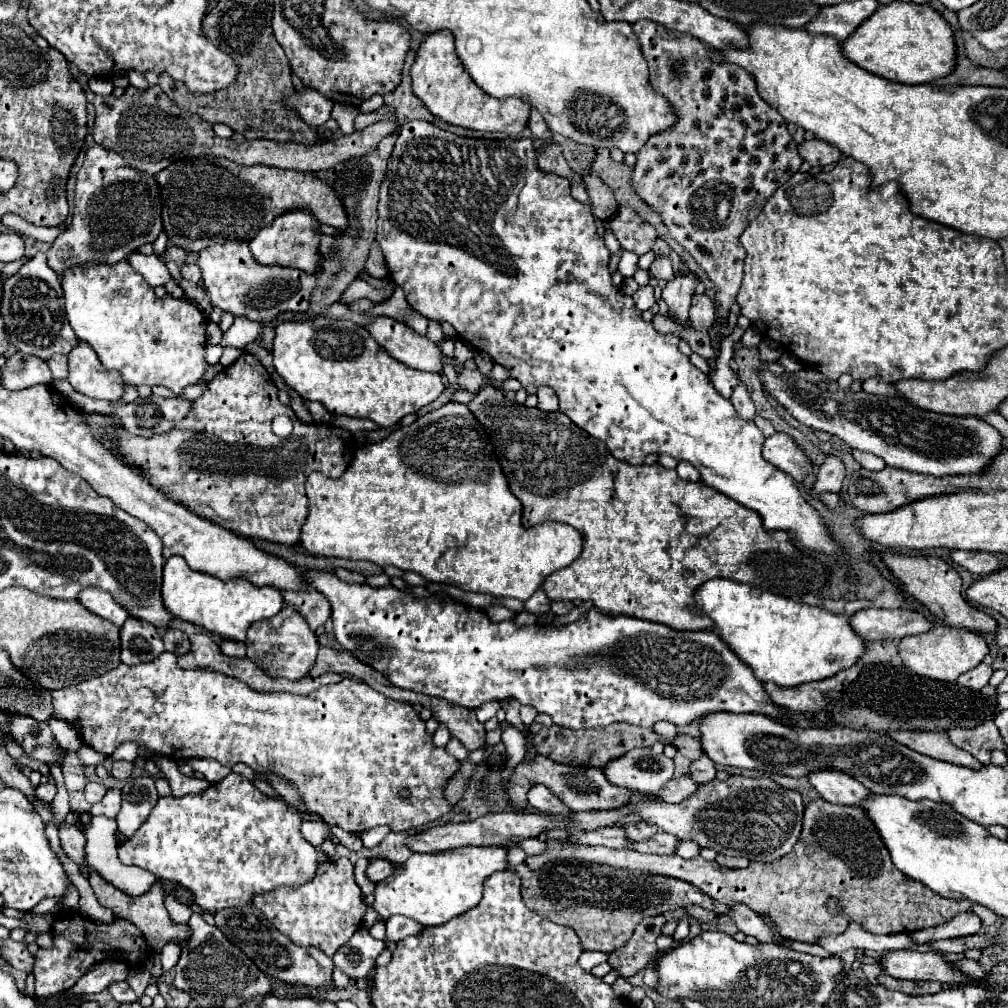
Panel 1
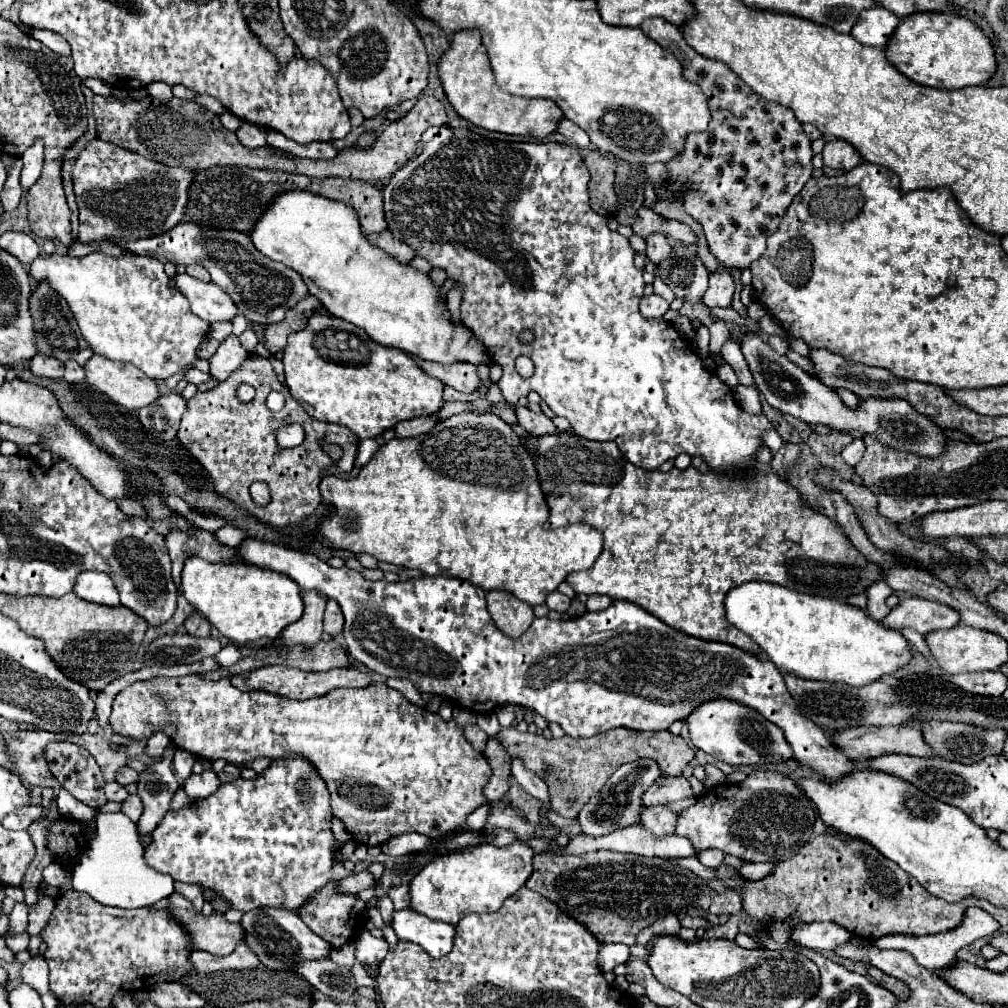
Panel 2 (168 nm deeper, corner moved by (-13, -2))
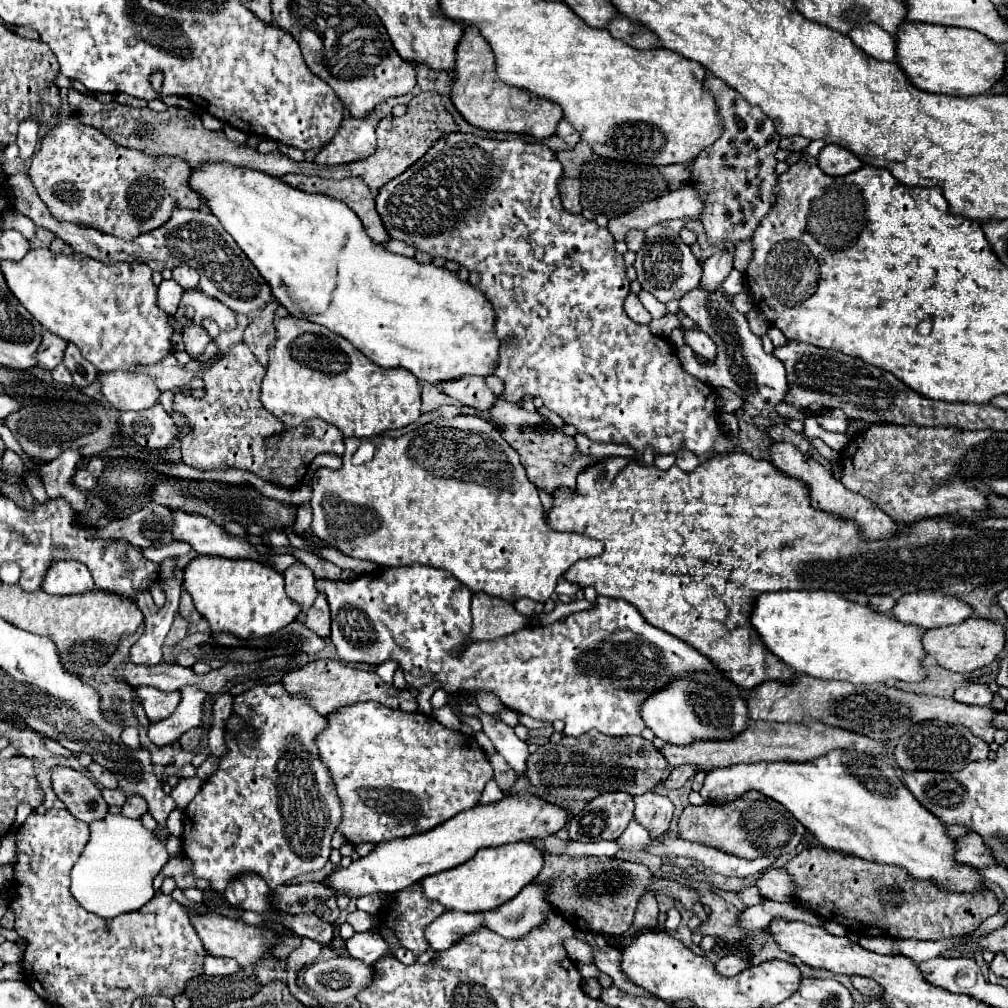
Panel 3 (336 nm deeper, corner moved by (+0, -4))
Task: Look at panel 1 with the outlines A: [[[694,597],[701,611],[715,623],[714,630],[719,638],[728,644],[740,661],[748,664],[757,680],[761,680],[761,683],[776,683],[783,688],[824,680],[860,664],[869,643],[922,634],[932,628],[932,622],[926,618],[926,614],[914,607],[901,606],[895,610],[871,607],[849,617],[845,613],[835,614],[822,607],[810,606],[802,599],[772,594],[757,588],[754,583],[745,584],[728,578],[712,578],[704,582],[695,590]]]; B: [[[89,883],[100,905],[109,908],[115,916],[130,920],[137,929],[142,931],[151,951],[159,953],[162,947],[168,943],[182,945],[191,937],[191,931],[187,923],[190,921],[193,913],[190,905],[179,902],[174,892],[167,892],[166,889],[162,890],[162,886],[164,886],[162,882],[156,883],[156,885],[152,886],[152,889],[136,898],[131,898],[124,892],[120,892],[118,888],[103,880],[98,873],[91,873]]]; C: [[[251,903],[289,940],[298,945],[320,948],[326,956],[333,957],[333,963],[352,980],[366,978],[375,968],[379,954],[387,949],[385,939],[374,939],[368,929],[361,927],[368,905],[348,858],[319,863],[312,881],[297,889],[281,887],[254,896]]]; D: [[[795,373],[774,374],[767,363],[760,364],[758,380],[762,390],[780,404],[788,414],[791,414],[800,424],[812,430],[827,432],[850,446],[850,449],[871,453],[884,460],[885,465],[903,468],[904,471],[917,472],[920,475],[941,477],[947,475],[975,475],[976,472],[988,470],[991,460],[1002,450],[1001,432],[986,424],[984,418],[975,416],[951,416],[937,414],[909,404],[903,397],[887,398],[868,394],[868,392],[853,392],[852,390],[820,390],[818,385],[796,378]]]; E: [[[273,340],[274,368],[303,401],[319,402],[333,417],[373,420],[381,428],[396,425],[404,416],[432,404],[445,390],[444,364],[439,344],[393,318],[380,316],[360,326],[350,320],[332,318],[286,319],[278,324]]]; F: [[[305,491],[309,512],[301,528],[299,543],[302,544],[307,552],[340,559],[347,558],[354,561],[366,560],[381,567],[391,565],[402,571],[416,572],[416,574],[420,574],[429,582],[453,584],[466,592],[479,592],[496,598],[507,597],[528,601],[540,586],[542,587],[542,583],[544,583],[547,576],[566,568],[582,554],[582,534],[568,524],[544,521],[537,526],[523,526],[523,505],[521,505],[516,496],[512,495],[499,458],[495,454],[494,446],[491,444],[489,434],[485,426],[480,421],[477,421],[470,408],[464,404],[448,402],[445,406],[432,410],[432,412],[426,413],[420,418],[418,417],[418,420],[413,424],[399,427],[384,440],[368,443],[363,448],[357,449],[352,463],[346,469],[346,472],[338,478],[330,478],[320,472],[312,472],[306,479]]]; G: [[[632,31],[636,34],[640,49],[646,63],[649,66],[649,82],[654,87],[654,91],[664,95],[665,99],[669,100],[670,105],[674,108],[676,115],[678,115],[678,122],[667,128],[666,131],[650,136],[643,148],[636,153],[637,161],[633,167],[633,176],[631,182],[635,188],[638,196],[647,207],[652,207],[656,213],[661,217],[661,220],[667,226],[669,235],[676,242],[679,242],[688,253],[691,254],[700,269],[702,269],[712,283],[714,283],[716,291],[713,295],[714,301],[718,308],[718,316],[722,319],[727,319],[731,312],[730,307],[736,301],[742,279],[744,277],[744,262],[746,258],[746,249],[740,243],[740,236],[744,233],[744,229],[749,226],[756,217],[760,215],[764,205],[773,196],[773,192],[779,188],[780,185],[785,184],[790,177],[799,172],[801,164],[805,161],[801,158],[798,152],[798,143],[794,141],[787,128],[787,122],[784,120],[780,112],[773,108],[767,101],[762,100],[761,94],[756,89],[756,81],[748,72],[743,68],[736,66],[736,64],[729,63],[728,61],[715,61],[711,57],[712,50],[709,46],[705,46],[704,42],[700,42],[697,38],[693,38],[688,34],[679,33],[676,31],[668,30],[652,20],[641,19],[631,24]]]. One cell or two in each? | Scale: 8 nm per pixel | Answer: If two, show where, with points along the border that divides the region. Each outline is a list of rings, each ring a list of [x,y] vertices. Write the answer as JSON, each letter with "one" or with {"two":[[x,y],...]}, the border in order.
{"A":{"two":[[849,617],[850,626],[868,643]]},"B":{"two":[[166,891],[164,905],[169,917],[177,923],[187,923]]},"C":{"two":[[361,927],[346,941],[333,956]]},"D":"one","E":{"two":[[362,327],[393,357],[409,367],[442,375]]},"F":"one","G":"one"}

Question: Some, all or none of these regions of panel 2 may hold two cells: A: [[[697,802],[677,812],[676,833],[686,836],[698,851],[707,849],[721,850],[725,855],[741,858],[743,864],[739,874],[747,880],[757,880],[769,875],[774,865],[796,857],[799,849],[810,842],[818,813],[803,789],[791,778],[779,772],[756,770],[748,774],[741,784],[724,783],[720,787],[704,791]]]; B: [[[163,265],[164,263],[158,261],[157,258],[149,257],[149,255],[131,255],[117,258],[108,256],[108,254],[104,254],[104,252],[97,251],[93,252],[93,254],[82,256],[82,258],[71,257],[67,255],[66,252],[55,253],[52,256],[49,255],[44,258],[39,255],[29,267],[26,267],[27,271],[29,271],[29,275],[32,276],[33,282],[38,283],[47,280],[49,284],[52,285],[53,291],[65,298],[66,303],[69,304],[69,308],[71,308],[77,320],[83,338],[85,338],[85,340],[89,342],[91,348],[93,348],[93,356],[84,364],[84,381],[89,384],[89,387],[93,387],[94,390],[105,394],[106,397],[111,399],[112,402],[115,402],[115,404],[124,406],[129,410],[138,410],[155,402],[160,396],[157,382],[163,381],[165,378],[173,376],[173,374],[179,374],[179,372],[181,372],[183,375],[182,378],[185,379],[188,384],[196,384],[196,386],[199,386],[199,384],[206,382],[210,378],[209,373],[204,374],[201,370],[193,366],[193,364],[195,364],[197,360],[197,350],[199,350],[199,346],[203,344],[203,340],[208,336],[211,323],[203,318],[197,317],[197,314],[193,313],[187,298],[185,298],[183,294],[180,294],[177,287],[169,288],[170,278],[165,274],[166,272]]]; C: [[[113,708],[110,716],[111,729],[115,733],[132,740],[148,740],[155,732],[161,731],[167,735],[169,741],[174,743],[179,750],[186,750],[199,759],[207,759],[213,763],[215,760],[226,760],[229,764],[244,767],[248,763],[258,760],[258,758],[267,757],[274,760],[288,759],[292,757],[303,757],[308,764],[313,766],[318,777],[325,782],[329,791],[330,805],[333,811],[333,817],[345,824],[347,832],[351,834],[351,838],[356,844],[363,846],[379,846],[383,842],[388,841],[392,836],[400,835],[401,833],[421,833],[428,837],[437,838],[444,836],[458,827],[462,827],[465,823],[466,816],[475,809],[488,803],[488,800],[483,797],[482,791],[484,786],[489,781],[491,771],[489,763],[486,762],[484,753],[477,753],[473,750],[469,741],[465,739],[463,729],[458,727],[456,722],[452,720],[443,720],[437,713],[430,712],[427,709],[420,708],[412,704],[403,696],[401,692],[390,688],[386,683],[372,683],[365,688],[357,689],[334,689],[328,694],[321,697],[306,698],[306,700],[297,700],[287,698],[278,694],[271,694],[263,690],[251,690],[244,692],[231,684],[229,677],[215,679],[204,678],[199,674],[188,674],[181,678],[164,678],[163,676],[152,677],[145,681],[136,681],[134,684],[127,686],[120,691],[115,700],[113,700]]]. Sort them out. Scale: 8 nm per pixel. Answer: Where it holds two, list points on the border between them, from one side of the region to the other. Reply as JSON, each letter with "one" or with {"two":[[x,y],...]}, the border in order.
{"A":{"two":[[743,861],[770,862],[773,865]]},"B":{"two":[[94,353],[99,353],[110,360],[132,363],[156,382]]},"C":"one"}

